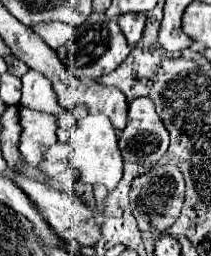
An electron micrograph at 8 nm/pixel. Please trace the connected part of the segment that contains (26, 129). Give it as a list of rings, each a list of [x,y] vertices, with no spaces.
[[[21,106],[21,128],[21,158],[25,164],[37,168],[43,162],[43,152],[57,142],[57,124],[47,114],[37,114],[35,110],[25,110],[25,106]]]

